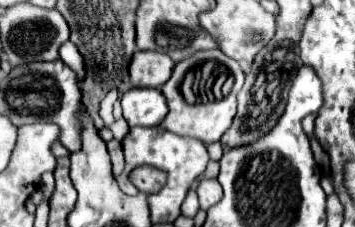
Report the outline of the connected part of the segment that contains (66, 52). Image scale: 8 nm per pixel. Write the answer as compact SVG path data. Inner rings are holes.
M69 40L59 48L59 58L69 66L73 68L73 72L77 74L79 80L85 78L85 64L83 64L83 56L79 54L79 50L75 48L75 44L71 44Z

